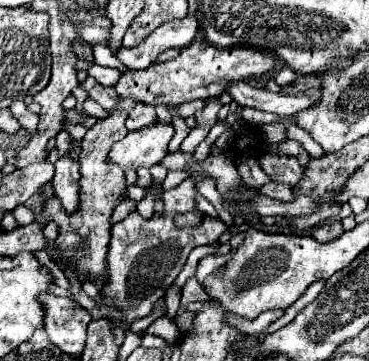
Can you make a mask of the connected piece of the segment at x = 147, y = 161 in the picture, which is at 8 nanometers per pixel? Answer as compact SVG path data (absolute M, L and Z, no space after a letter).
M157 121L145 129L129 131L125 139L111 147L109 159L119 163L123 169L151 167L167 155L167 145L173 133L173 125L163 121Z

